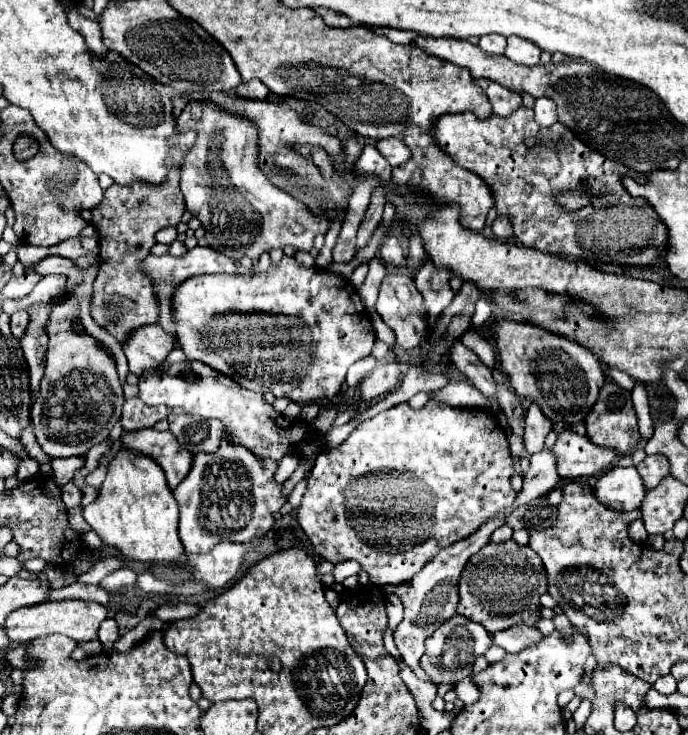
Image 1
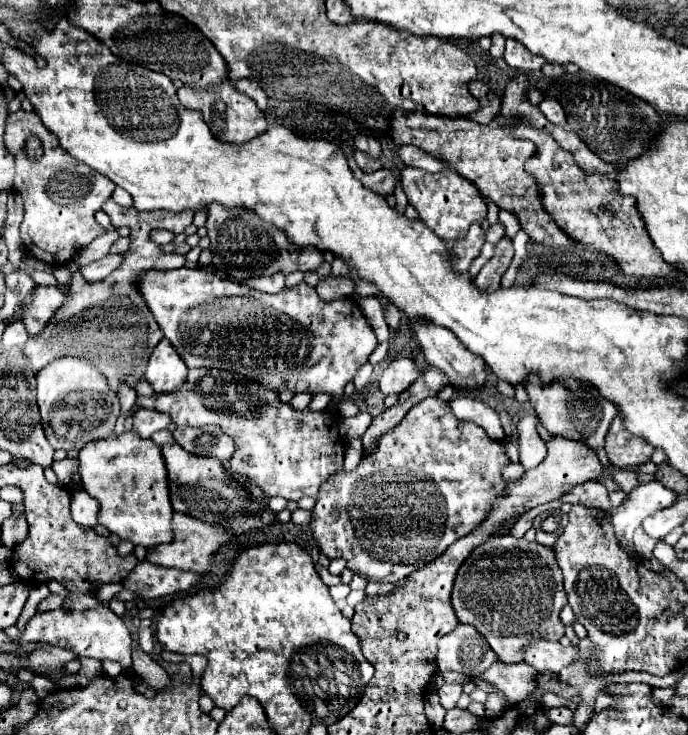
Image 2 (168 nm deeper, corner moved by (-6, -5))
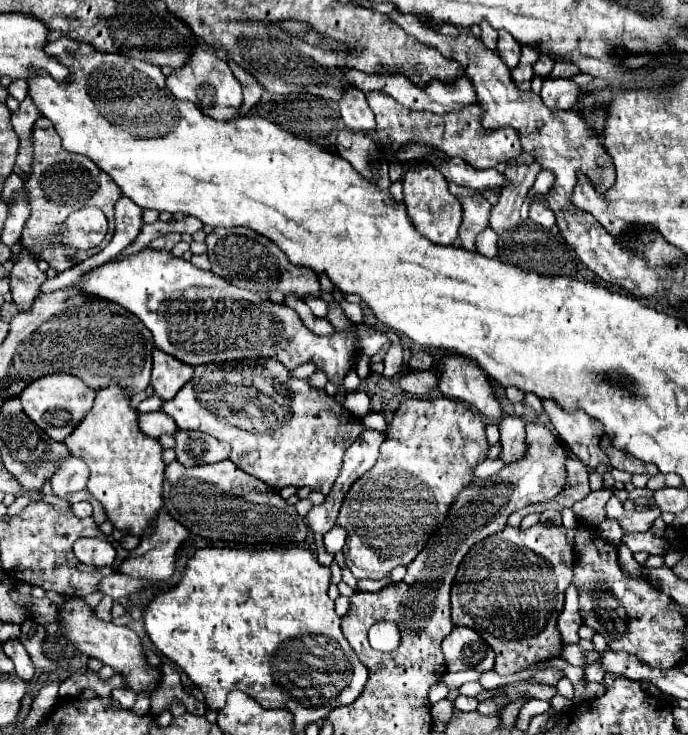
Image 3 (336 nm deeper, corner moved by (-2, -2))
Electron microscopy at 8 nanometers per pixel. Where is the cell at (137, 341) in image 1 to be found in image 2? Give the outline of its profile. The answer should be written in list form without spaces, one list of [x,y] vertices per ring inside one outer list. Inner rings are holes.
[[[162,339],[156,349],[152,351],[152,357],[146,367],[146,381],[152,385],[156,393],[172,393],[186,383],[186,363],[182,357],[172,349],[172,345]]]

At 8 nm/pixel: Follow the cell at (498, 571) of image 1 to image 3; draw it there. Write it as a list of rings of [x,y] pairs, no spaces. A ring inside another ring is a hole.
[[[536,524],[526,532],[506,526],[502,532],[492,534],[472,546],[460,562],[450,594],[452,620],[456,626],[468,626],[476,630],[492,646],[496,654],[494,670],[498,674],[520,672],[536,662],[560,656],[562,640],[556,618],[564,606],[564,590],[572,582],[572,558],[574,550],[568,544],[564,526],[548,528],[544,524]]]

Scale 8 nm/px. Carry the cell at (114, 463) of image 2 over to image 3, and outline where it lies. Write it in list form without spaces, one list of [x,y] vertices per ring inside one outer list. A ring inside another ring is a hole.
[[[108,386],[104,390],[98,390],[96,404],[94,408],[84,416],[80,426],[64,440],[68,450],[82,458],[88,468],[90,468],[90,478],[88,478],[88,492],[102,504],[104,514],[108,522],[120,530],[128,532],[134,536],[144,536],[152,534],[154,524],[156,524],[156,514],[162,510],[162,482],[164,482],[164,460],[162,460],[162,446],[158,440],[148,438],[146,434],[140,432],[138,428],[138,410],[130,406],[128,402],[130,396],[126,396],[118,386]]]

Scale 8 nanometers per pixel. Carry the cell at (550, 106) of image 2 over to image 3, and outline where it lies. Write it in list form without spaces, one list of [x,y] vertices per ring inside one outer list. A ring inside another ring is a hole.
[[[546,78],[540,98],[550,110],[570,110],[580,96],[576,82],[566,78]]]

